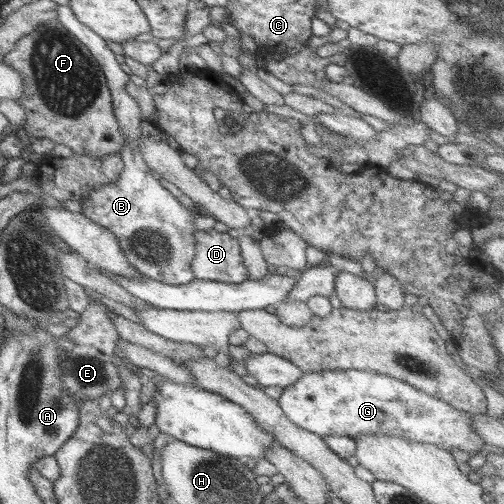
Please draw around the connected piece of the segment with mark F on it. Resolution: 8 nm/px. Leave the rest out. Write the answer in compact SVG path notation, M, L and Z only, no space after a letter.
M51 20L38 26L20 40L4 55L3 63L13 68L22 77L22 98L18 105L24 109L24 130L32 140L47 138L53 143L63 144L75 154L100 159L106 155L118 155L126 138L122 136L114 118L112 98L100 65L92 53L60 24Z

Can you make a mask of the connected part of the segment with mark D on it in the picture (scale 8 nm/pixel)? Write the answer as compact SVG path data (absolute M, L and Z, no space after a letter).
M214 229L210 232L196 231L194 239L196 250L194 260L191 260L191 269L196 279L230 284L238 284L248 279L248 271L243 263L238 239L231 238L227 233L223 234Z

